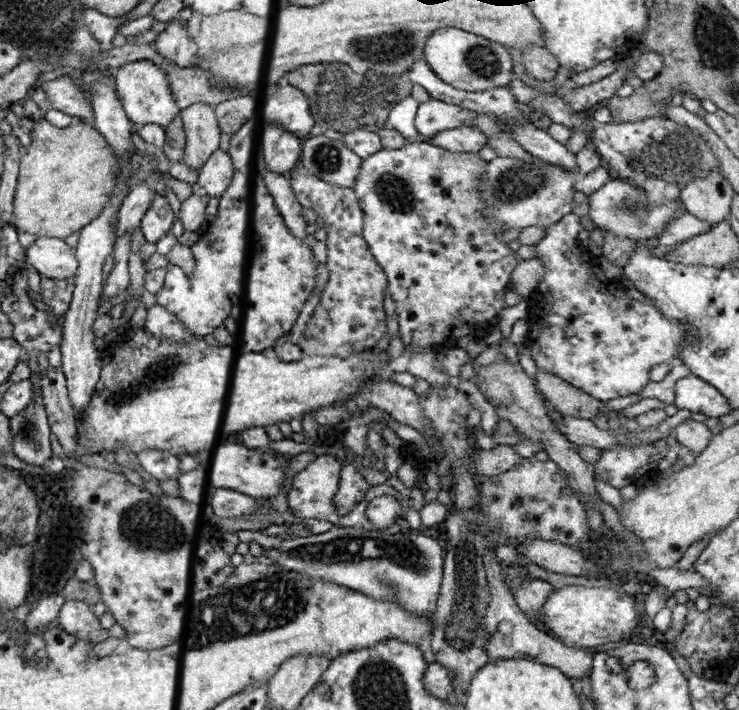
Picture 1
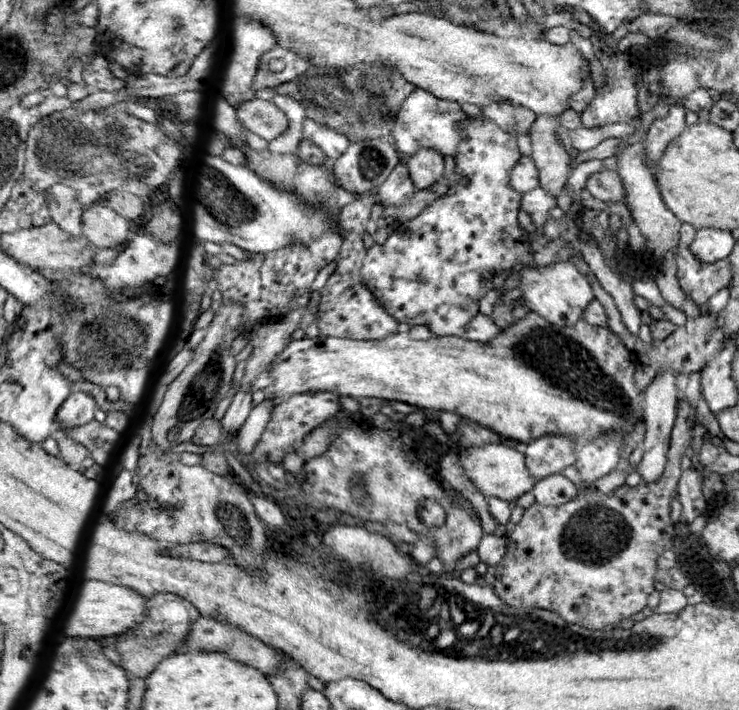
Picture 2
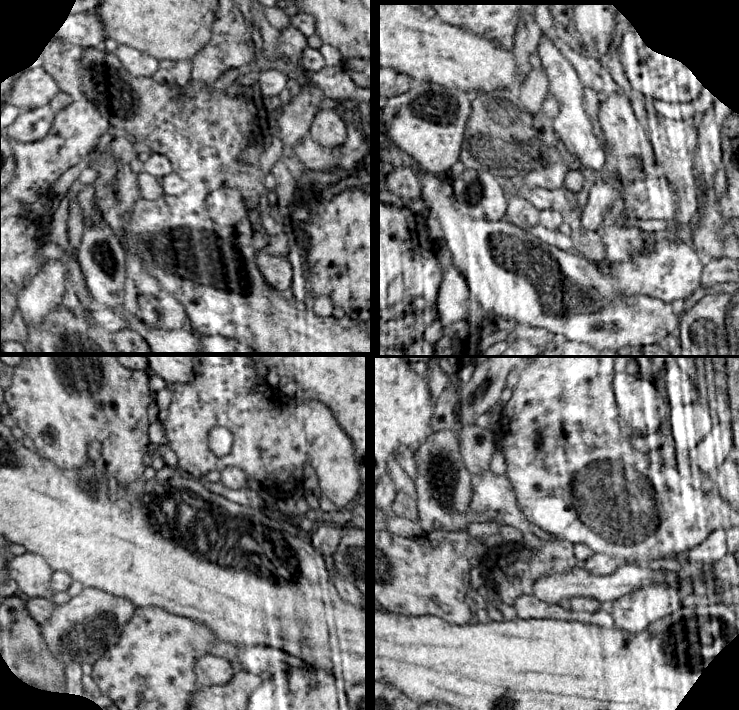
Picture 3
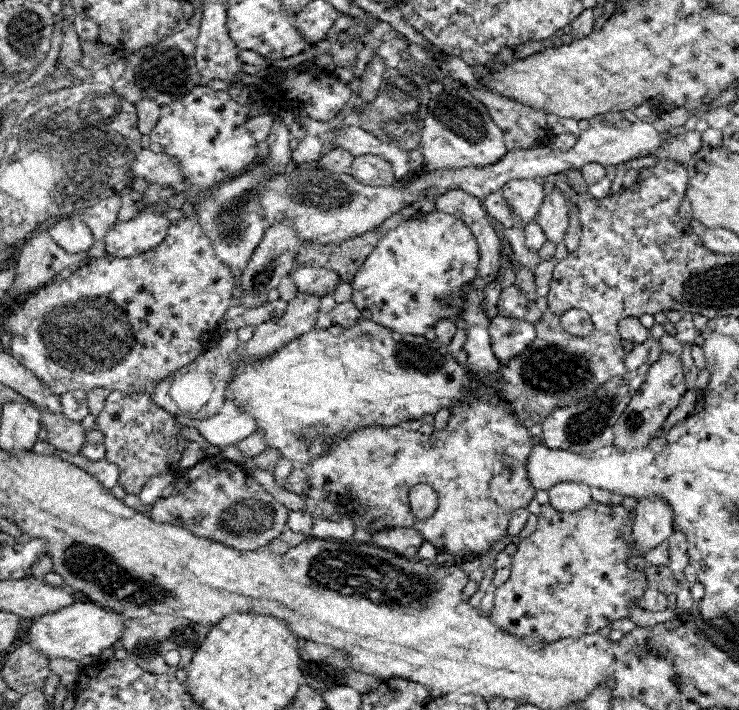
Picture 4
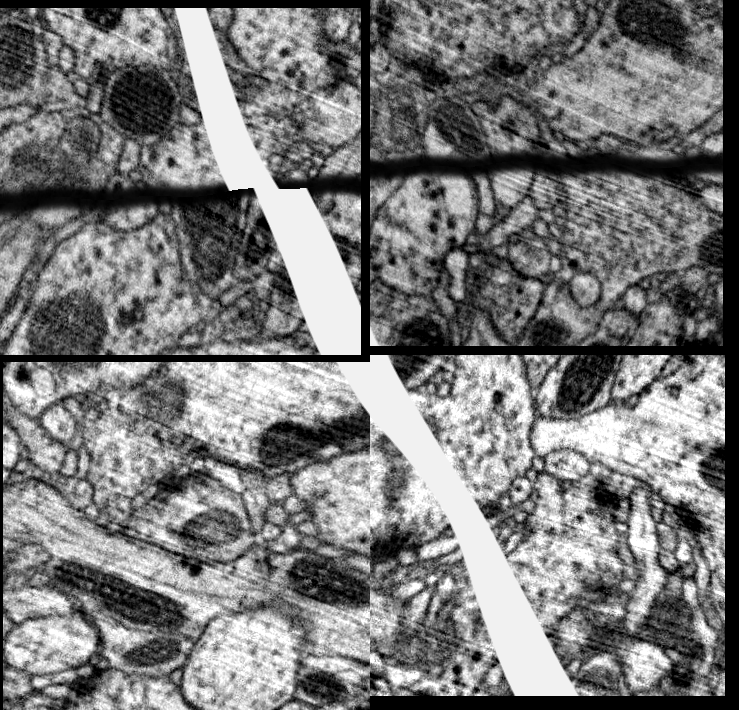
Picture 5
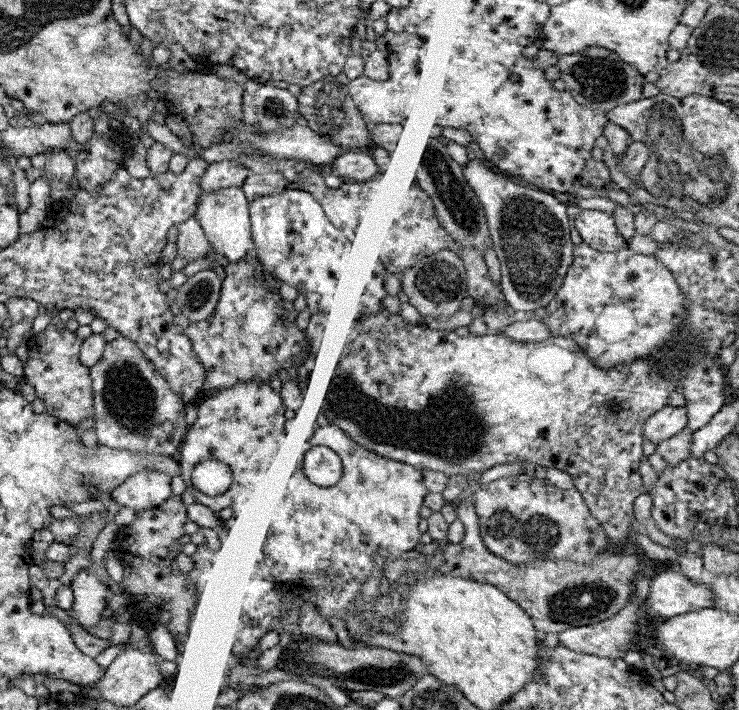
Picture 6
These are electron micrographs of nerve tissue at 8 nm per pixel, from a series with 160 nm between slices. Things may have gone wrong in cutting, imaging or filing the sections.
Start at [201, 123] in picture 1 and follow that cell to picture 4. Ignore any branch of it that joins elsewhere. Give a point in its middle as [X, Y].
[553, 216]

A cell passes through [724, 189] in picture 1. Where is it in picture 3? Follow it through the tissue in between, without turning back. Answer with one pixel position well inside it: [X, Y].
[713, 450]

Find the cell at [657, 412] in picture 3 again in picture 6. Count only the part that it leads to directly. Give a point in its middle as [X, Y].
[597, 228]

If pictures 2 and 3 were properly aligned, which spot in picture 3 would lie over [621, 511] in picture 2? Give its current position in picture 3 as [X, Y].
[70, 326]

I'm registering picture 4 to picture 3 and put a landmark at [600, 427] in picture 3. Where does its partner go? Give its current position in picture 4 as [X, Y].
[143, 281]

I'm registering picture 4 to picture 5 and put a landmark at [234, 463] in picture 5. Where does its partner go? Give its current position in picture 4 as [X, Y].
[260, 454]

